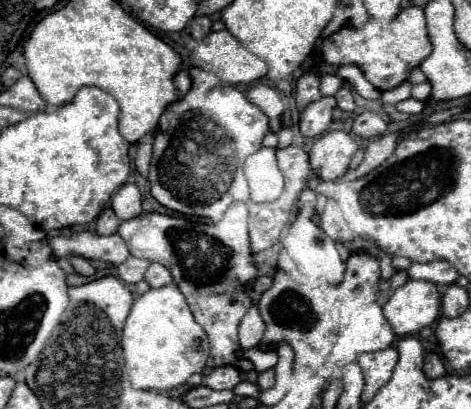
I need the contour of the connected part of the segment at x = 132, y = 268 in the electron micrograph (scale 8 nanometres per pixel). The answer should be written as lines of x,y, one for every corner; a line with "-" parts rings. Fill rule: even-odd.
130,256
126,262
122,262
122,264
118,266
118,276
120,276
120,280
124,280
126,284
136,284
138,280
142,280
144,270
146,270
148,266
150,266
148,260

